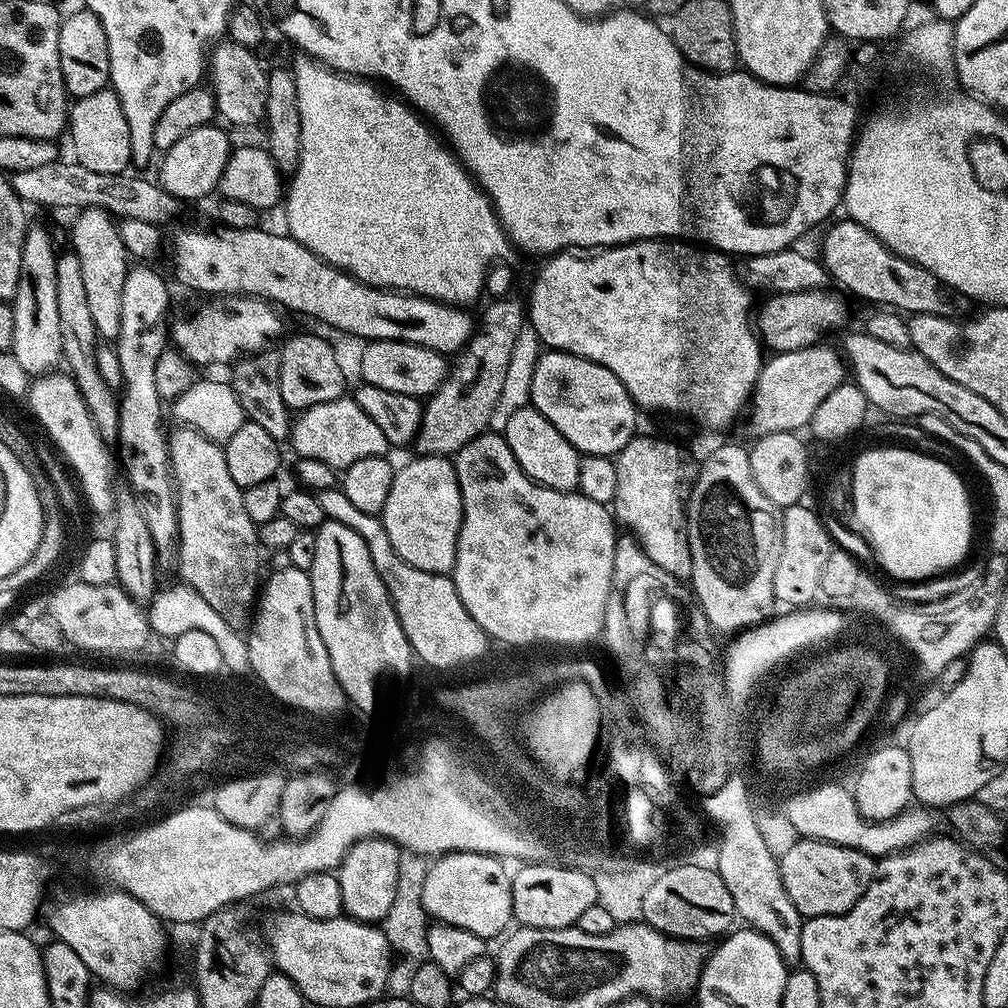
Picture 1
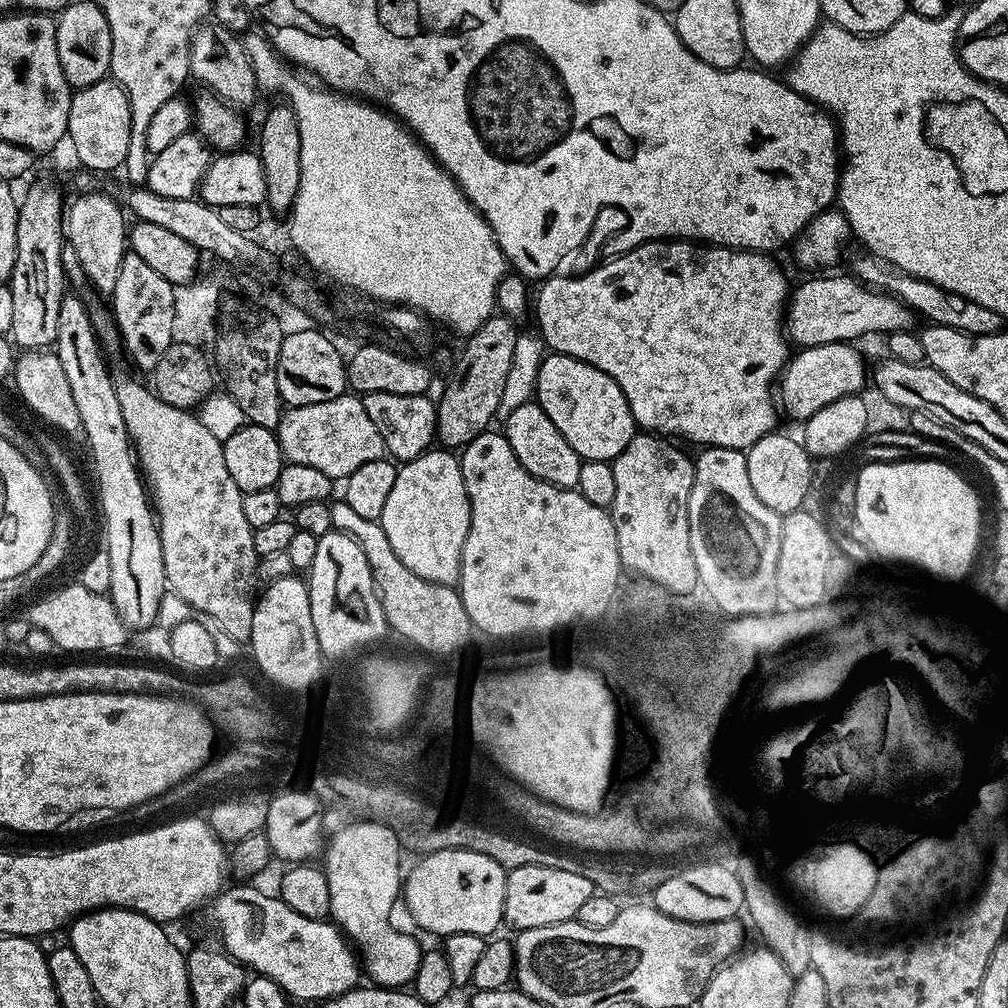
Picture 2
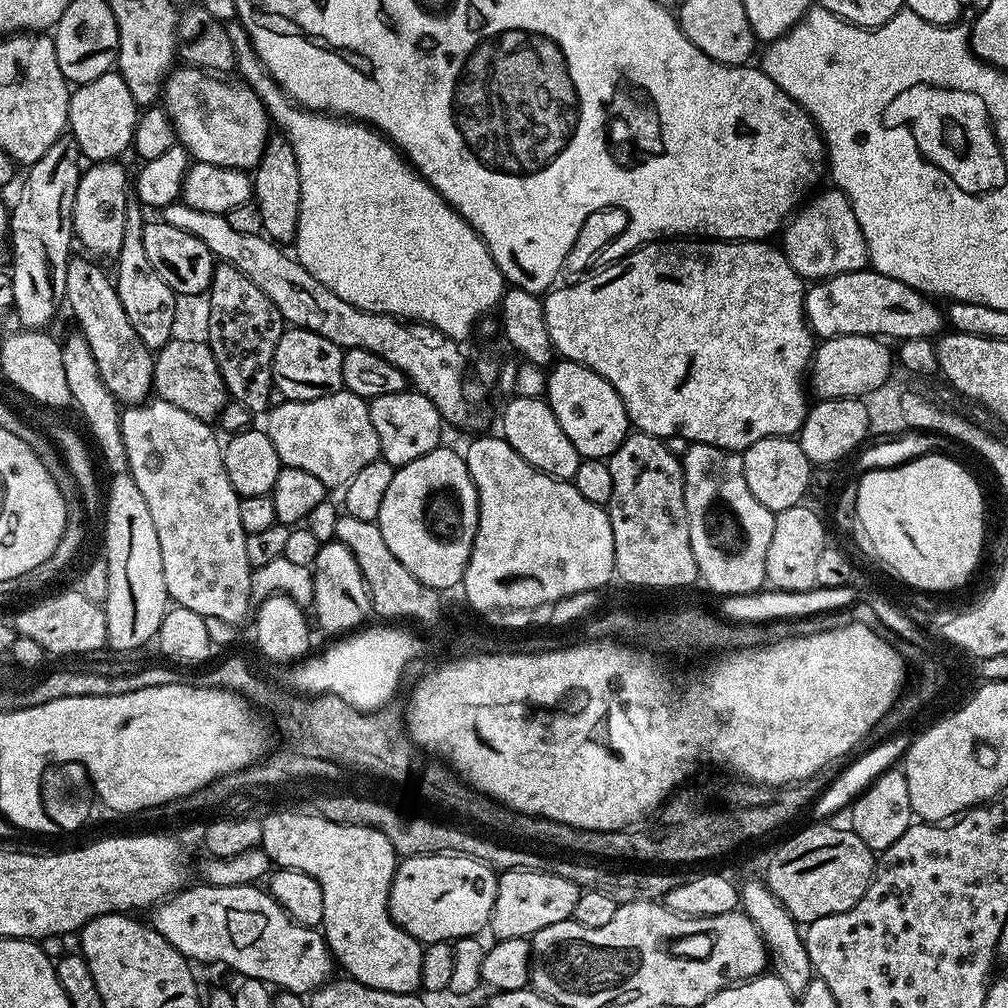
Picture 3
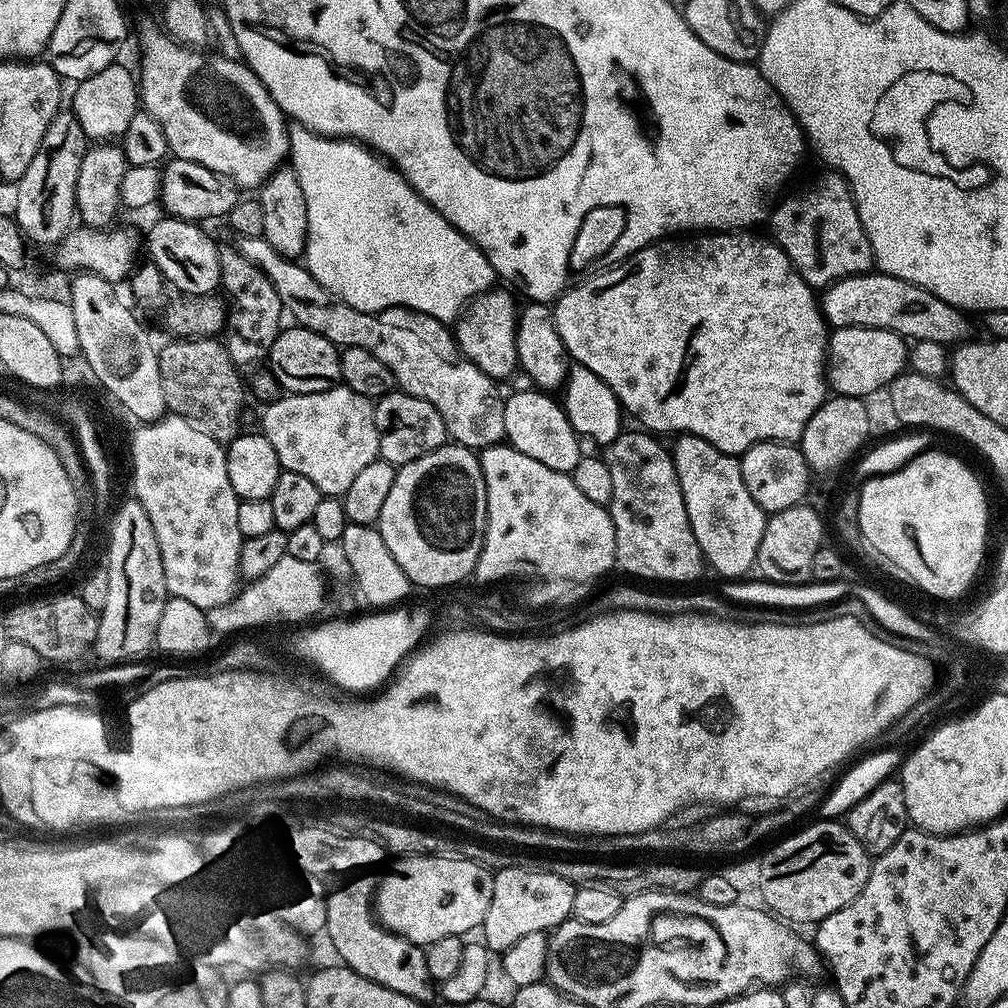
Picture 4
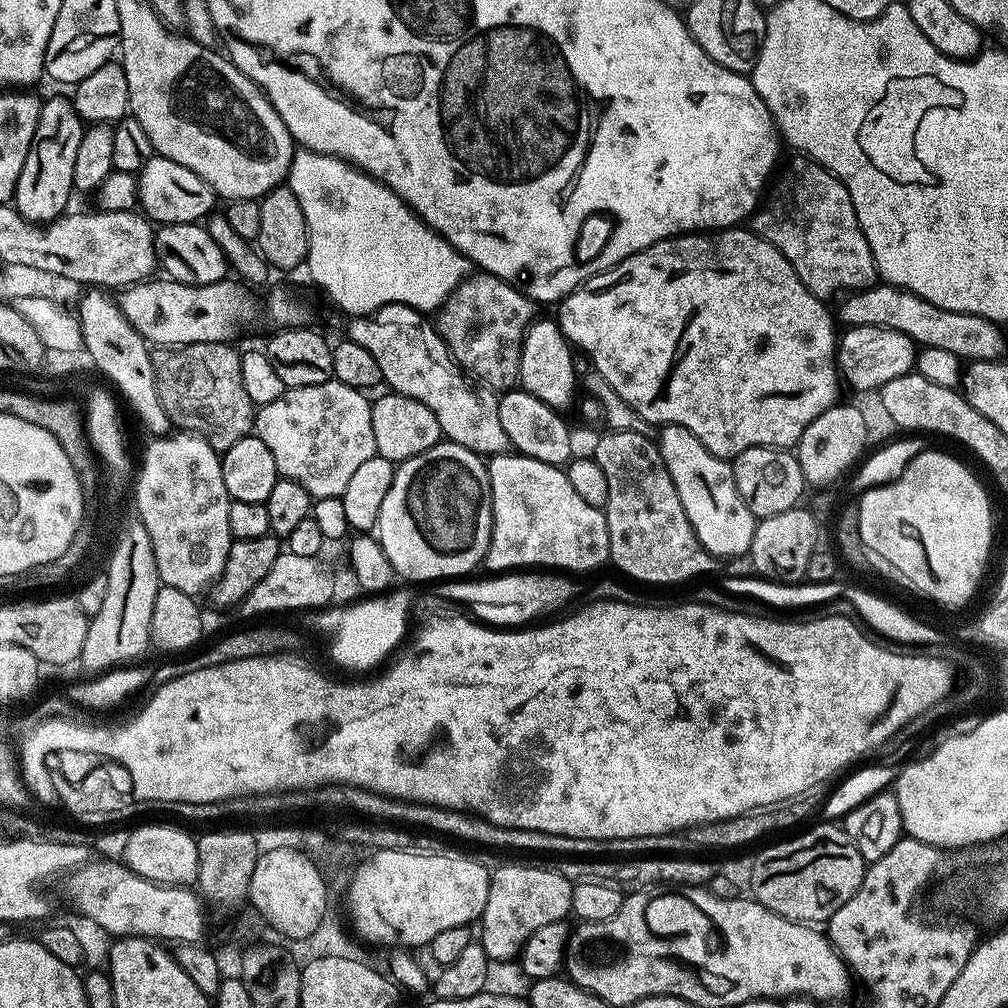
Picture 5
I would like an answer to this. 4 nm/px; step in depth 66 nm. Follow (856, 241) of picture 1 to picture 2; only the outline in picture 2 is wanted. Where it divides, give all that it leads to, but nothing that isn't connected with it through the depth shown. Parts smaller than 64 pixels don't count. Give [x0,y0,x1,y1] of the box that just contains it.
[854,254,1002,336]

